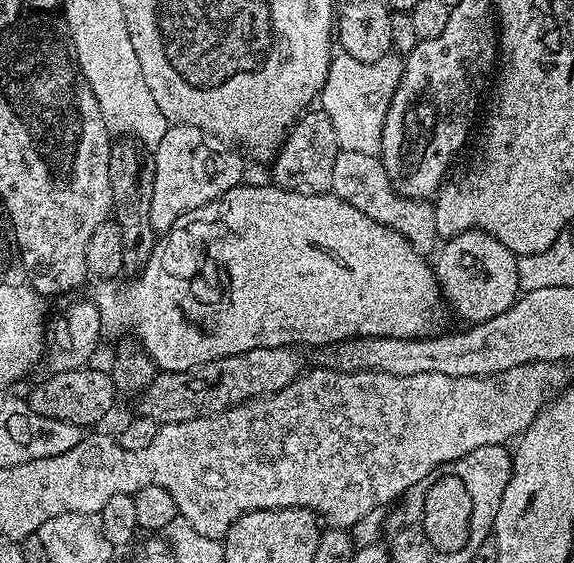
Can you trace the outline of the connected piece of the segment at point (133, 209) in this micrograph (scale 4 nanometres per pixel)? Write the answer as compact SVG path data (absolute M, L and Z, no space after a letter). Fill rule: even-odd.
M119 136L110 146L108 155L108 183L112 202L112 220L122 236L122 267L127 274L137 275L146 266L152 251L156 234L152 227L152 183L154 182L154 163L148 156L147 146L132 137Z

